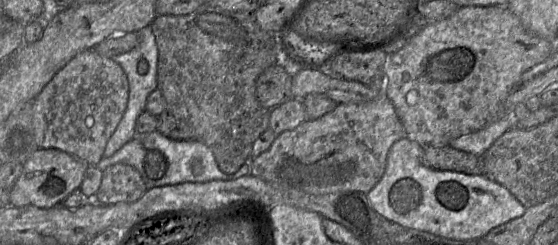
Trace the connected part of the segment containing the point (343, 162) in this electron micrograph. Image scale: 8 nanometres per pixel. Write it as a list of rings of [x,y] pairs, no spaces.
[[[382,91],[372,101],[338,104],[324,116],[316,120],[306,120],[295,129],[279,134],[266,152],[252,160],[251,175],[261,178],[273,187],[295,188],[312,195],[336,192],[368,193],[384,175],[392,145],[404,137],[406,131],[394,105]]]

